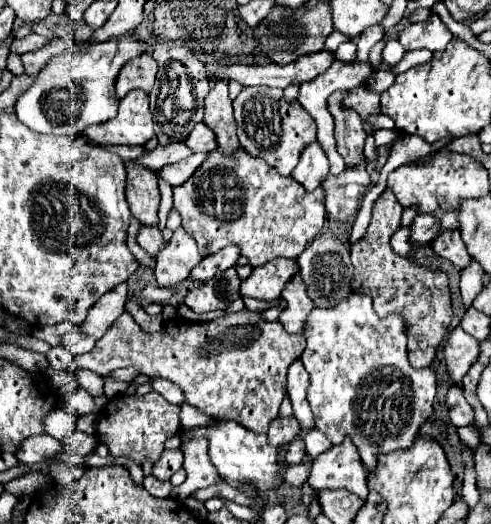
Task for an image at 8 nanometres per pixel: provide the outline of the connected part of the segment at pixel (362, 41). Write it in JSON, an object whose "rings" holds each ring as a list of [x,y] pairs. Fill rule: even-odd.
{"rings":[[[374,25],[370,29],[366,29],[358,39],[358,61],[368,61],[368,53],[372,49],[372,45],[376,45],[380,39],[384,37],[384,27],[382,25]]]}

